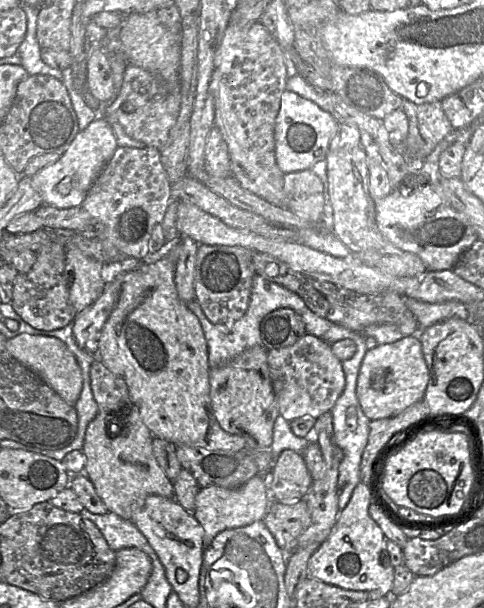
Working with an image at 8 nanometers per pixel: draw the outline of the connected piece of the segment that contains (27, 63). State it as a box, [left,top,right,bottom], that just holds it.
[18,27,62,81]

